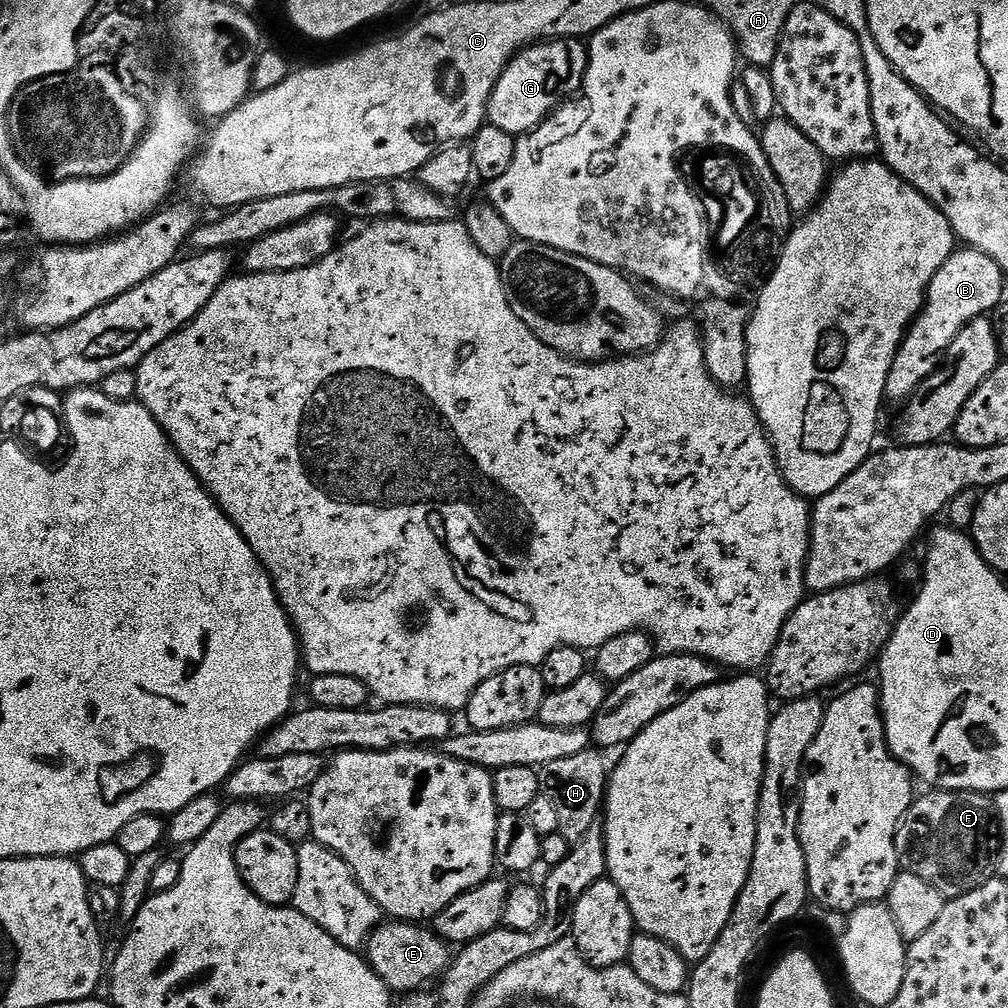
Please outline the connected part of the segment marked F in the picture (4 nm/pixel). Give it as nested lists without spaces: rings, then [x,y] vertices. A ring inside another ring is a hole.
[[[928,790],[925,796],[917,795],[900,821],[900,829],[896,832],[896,852],[903,871],[918,874],[922,882],[930,882],[930,886],[946,898],[961,896],[982,886],[997,875],[1000,858],[1000,823],[993,797],[983,792],[947,790]]]

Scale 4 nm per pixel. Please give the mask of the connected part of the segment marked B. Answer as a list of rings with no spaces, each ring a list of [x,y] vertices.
[[[961,247],[934,274],[924,298],[924,307],[911,328],[904,334],[904,341],[896,352],[886,378],[885,397],[889,401],[907,402],[930,374],[934,374],[945,359],[948,348],[958,338],[958,334],[974,318],[988,316],[1001,307],[1004,299],[1005,272],[986,254],[976,248]]]

